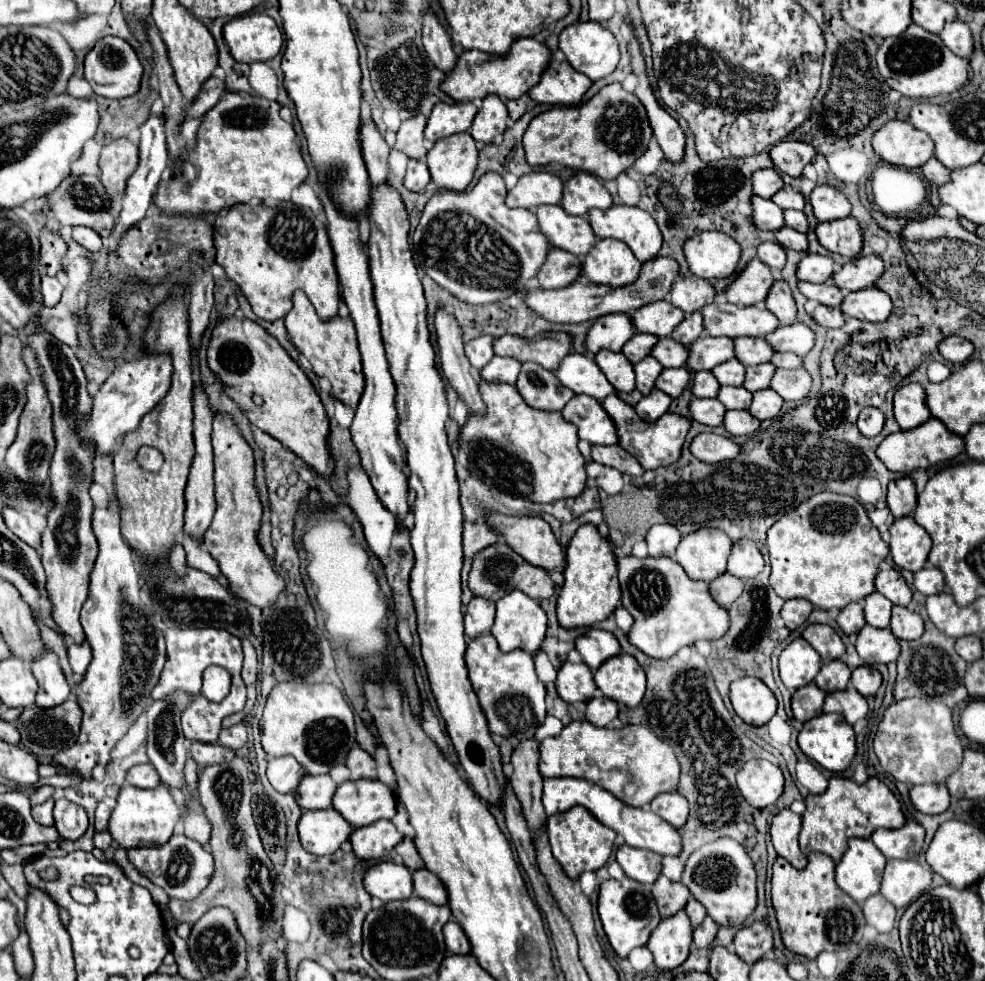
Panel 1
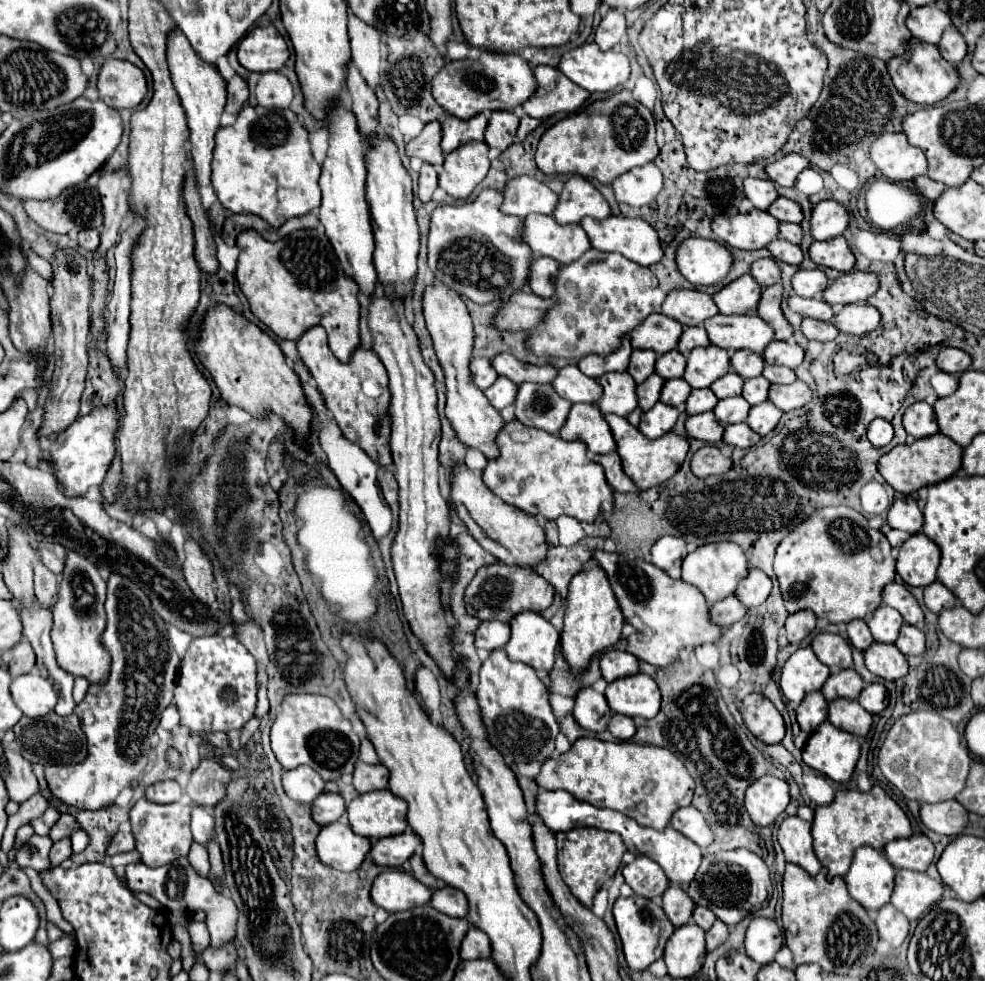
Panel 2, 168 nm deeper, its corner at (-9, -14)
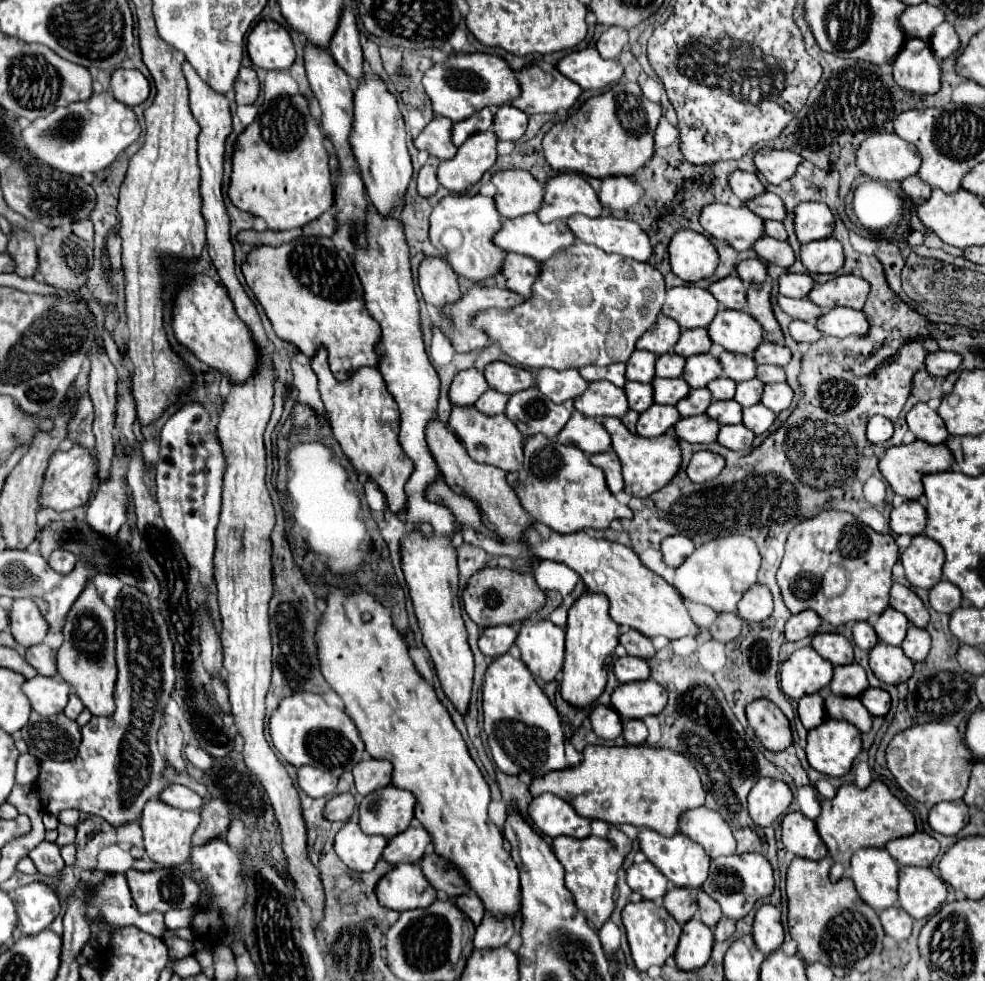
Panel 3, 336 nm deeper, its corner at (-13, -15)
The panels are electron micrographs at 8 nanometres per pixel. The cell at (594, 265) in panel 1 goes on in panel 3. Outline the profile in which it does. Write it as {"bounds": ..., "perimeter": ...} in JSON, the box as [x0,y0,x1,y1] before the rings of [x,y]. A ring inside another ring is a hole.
{"bounds":[473,243,665,369],"perimeter":[[[575,243],[573,247],[567,247],[567,251],[559,251],[557,255],[553,255],[553,259],[547,259],[541,267],[541,273],[533,285],[533,295],[521,303],[519,307],[513,307],[505,313],[499,313],[499,311],[485,311],[481,313],[479,317],[475,317],[473,325],[475,327],[481,327],[493,343],[499,343],[499,347],[511,357],[515,359],[517,363],[525,365],[525,367],[531,367],[531,369],[543,369],[543,367],[551,367],[551,369],[569,369],[569,367],[585,367],[585,365],[611,365],[611,363],[617,363],[617,361],[627,361],[635,349],[635,341],[657,321],[657,315],[661,311],[661,305],[665,301],[665,281],[663,281],[663,275],[653,269],[649,263],[641,263],[641,261],[633,261],[633,259],[627,259],[627,257],[621,257],[621,255],[609,255],[605,251],[601,251],[599,247],[593,247],[593,245],[587,245],[587,243]]]}

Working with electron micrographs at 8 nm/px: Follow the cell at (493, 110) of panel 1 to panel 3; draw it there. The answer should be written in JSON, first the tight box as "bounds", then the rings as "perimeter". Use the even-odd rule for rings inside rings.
{"bounds":[493,105,527,141],"perimeter":[[[511,105],[497,109],[493,119],[493,133],[499,141],[517,141],[527,129],[527,115]]]}

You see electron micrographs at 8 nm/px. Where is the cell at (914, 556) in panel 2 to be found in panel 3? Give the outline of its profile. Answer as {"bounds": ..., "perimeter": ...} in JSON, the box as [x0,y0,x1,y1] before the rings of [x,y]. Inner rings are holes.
{"bounds":[901,535,943,589],"perimeter":[[[915,535],[911,539],[911,545],[901,553],[907,581],[913,587],[921,589],[931,589],[935,583],[941,581],[943,561],[943,549],[927,535]]]}

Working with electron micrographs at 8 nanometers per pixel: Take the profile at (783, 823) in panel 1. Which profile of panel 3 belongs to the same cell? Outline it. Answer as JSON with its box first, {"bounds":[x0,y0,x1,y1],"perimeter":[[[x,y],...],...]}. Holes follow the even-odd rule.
{"bounds":[783,813,827,859],"perimeter":[[[787,813],[783,819],[783,845],[797,857],[825,859],[827,847],[815,831],[815,823],[801,813]]]}

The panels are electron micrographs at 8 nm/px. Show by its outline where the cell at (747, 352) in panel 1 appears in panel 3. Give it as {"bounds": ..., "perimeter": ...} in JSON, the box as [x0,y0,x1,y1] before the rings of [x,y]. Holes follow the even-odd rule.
{"bounds":[719,353,757,381],"perimeter":[[[721,353],[719,357],[721,367],[723,367],[723,375],[733,379],[733,381],[747,381],[753,379],[757,375],[757,363],[753,359],[753,355],[743,355],[743,353]]]}

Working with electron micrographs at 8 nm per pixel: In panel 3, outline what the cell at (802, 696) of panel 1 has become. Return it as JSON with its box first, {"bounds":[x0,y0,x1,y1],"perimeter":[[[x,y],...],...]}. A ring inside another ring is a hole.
{"bounds":[797,693,825,729],"perimeter":[[[813,693],[813,695],[805,695],[799,699],[797,705],[797,715],[803,723],[803,727],[815,729],[825,721],[825,699],[821,693]]]}

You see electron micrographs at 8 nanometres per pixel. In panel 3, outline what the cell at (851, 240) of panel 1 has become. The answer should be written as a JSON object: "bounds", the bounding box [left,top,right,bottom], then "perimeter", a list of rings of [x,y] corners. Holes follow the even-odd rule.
{"bounds":[799,237,845,273],"perimeter":[[[833,237],[803,245],[799,257],[809,273],[839,273],[845,265],[843,245]]]}

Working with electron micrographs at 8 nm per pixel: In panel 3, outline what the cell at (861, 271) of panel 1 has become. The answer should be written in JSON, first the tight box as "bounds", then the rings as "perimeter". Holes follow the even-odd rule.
{"bounds":[809,275,869,309],"perimeter":[[[837,275],[835,279],[815,285],[809,293],[809,299],[817,303],[821,309],[833,309],[833,307],[851,307],[851,309],[863,309],[867,297],[869,297],[869,283],[863,277],[857,275]]]}

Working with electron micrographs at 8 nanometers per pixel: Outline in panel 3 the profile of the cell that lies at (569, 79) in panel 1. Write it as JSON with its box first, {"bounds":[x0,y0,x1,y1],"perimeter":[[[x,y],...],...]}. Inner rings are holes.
{"bounds":[511,61,581,115],"perimeter":[[[537,61],[523,67],[519,73],[521,97],[511,105],[527,115],[535,113],[557,113],[559,109],[571,109],[581,95],[581,87],[571,79],[565,79],[553,65]]]}

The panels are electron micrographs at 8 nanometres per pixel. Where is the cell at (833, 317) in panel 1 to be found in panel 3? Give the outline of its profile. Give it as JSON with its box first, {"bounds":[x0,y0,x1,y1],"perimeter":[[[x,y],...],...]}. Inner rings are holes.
{"bounds":[789,321,823,343],"perimeter":[[[791,321],[791,325],[789,325],[789,333],[791,333],[791,337],[795,339],[795,341],[807,341],[807,343],[815,343],[815,341],[819,341],[823,335],[821,335],[821,331],[815,327],[815,325],[811,325],[811,323],[805,323],[805,321]]]}

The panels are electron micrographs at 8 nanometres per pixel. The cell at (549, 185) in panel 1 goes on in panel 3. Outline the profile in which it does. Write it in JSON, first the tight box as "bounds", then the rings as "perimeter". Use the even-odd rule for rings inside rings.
{"bounds":[491,169,543,217],"perimeter":[[[507,169],[497,171],[491,179],[497,187],[495,205],[503,217],[519,217],[539,211],[543,205],[543,183],[539,183],[529,171]]]}

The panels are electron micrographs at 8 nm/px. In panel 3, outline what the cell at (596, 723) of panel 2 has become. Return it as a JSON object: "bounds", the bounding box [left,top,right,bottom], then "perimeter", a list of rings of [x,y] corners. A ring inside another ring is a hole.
{"bounds":[589,705,621,739],"perimeter":[[[595,705],[589,715],[591,727],[601,739],[615,739],[621,735],[621,719],[615,709],[605,705]]]}

